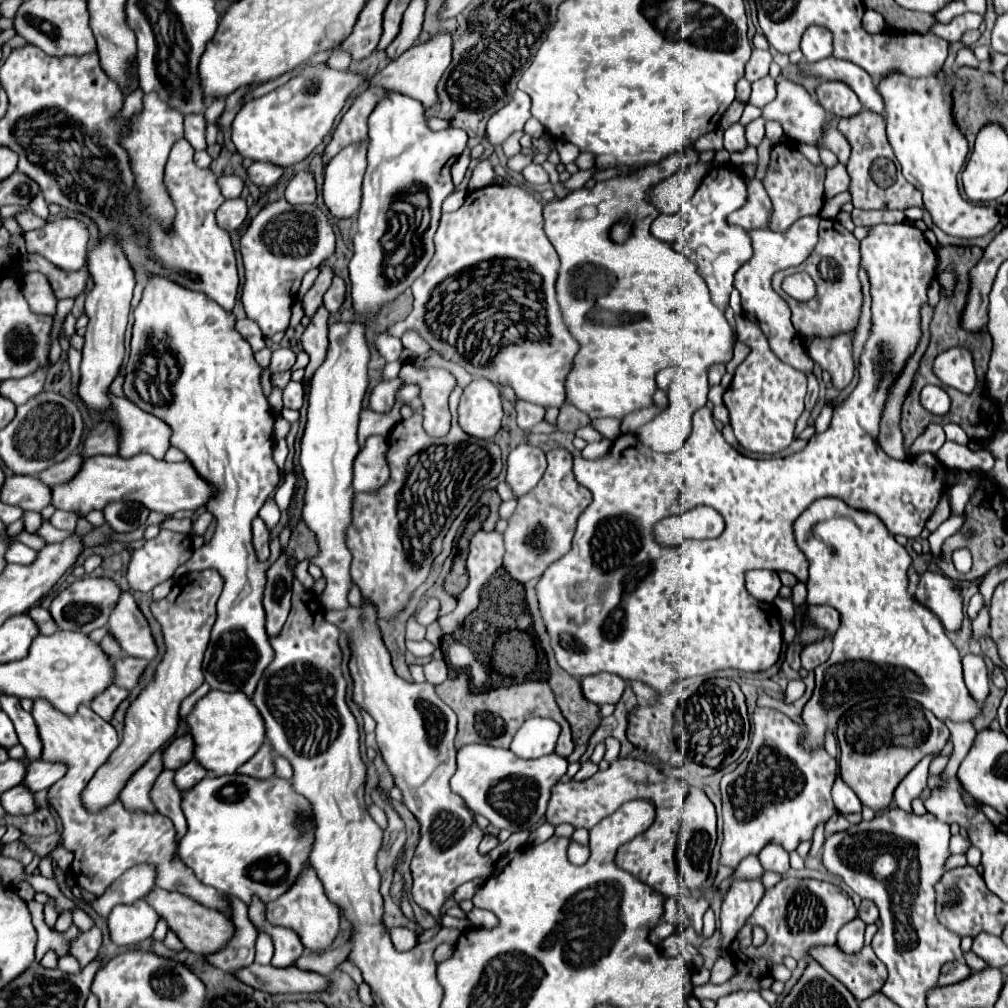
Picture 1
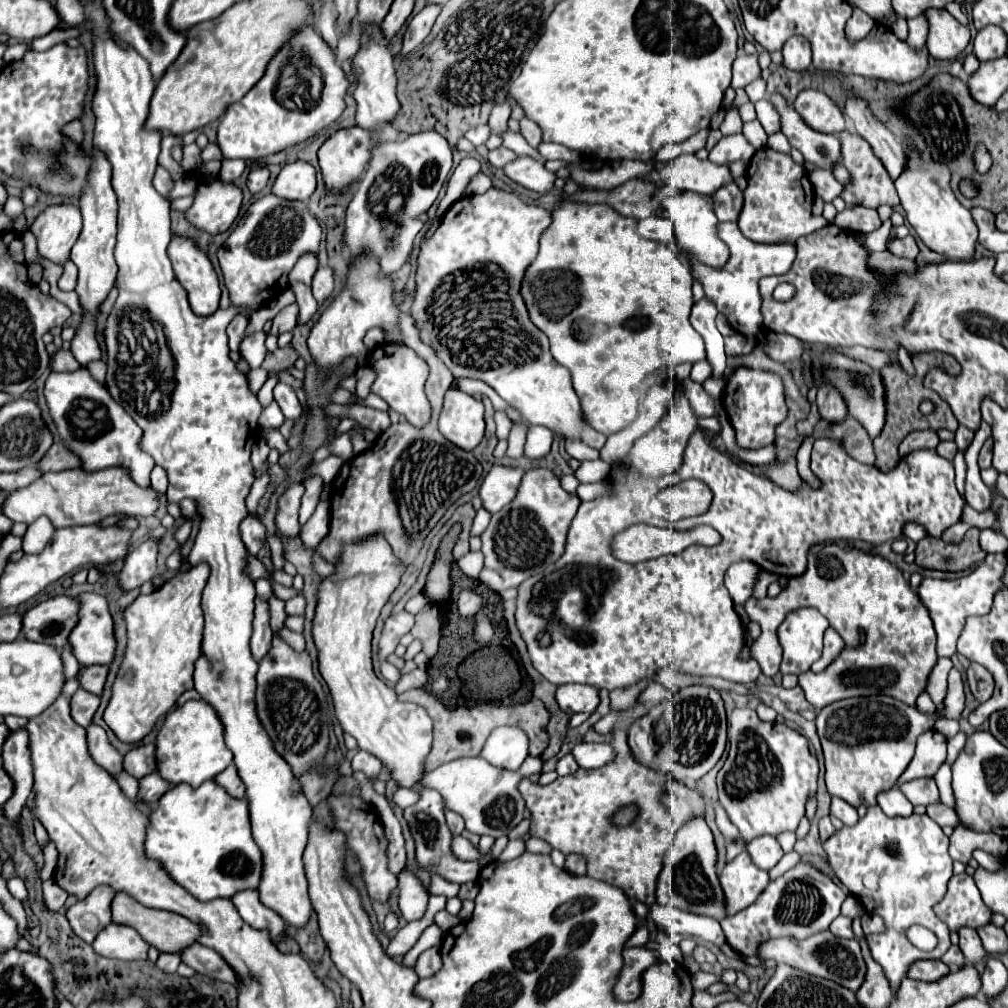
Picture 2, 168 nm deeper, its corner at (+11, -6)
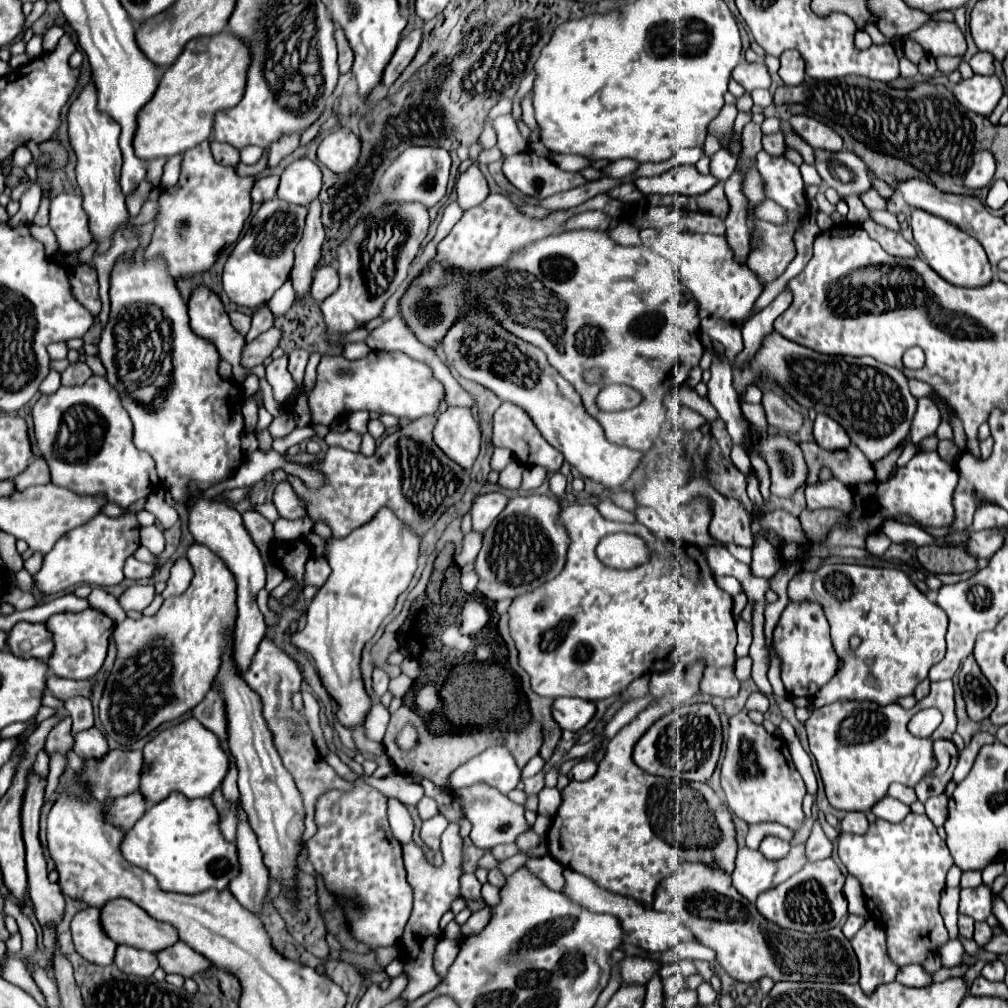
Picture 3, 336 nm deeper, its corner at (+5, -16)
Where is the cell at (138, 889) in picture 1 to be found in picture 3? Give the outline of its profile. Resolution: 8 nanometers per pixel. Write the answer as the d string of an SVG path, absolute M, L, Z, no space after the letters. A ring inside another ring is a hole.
M85 908L71 920L75 950L91 964L113 964L117 944L103 932L99 924L99 908Z

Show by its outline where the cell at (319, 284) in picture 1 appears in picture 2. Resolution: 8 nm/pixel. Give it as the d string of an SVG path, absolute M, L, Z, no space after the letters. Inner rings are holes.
M297 302L285 306L275 318L273 318L273 326L271 326L271 334L283 334L289 332L297 326L297 316L299 316L299 306Z

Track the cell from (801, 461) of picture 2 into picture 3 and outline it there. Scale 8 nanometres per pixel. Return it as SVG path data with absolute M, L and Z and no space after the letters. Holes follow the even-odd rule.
M813 484L805 488L807 508L839 508L849 510L853 508L853 494L843 484Z

